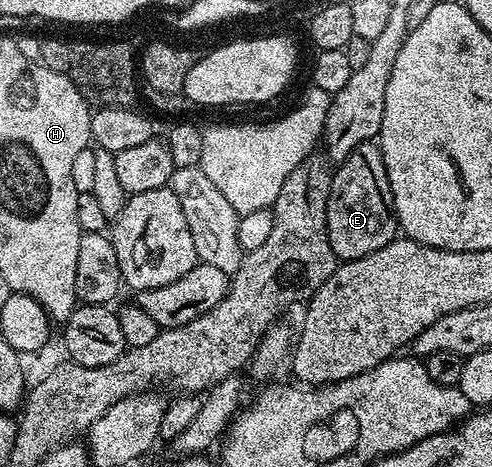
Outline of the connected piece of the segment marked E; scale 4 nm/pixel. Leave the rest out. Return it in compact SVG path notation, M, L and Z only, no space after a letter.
M378 142L362 143L345 157L345 161L334 168L327 202L327 232L329 245L333 245L336 260L360 259L377 249L385 249L397 237L399 221L395 218L395 204L391 202L391 186L385 173L385 161Z

